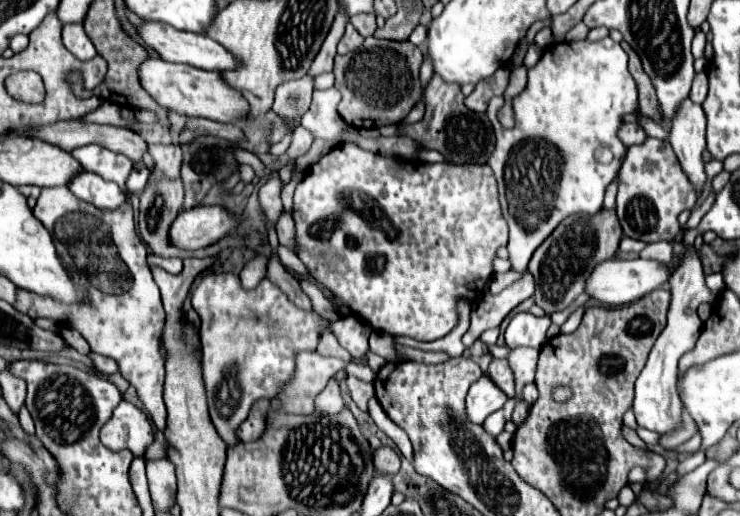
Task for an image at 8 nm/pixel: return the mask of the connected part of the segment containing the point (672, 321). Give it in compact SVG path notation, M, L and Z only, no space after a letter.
M685 245L679 265L675 267L675 271L671 275L669 291L671 291L671 307L669 307L669 315L667 315L667 327L657 337L657 341L649 353L647 365L643 367L641 375L637 377L635 401L633 401L633 413L637 417L639 427L645 427L645 429L661 433L661 435L667 431L673 431L681 423L681 399L675 389L677 361L681 359L681 355L691 351L691 347L695 347L695 339L701 333L703 321L697 317L697 307L701 303L715 301L715 293L711 293L711 289L705 285L703 267L701 267L699 255L693 245Z

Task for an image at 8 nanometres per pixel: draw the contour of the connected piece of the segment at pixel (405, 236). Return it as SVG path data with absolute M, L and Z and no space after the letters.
M341 143L323 155L315 165L309 167L307 175L295 189L295 207L293 219L297 227L297 257L307 265L313 279L321 283L321 287L329 289L337 299L343 299L355 315L367 321L375 331L385 331L389 335L407 335L417 341L435 341L445 337L459 323L457 303L467 299L473 303L487 287L487 281L493 277L493 259L497 257L497 249L507 245L507 221L501 215L499 199L497 199L497 183L491 167L487 165L447 165L447 163L421 163L413 159L401 157L383 157L371 151L363 151L357 145Z

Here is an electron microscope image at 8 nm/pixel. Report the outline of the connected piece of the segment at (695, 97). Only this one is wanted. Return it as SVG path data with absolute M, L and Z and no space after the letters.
M697 73L695 75L695 81L693 81L693 87L691 87L691 93L689 93L689 99L693 103L703 103L707 97L707 75L705 73Z

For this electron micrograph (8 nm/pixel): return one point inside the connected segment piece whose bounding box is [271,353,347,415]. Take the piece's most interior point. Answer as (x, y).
(313, 372)

